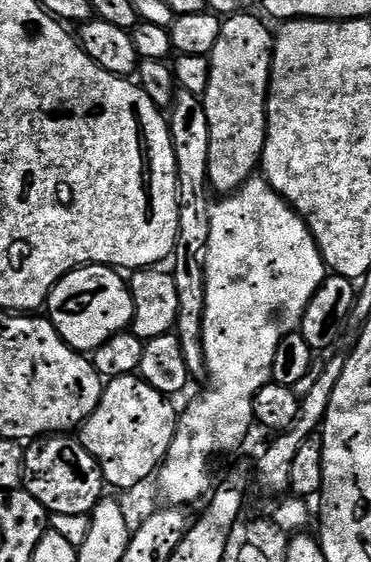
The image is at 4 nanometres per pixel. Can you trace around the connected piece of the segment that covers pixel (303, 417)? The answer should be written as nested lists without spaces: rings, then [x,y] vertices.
[[[331,354],[326,364],[322,367],[322,372],[318,376],[313,376],[312,382],[305,388],[298,405],[298,416],[296,421],[286,431],[275,434],[274,439],[262,451],[262,456],[258,459],[258,483],[270,495],[282,497],[290,491],[290,478],[292,477],[292,461],[296,461],[296,453],[309,439],[321,428],[323,419],[328,413],[328,405],[332,401],[332,389],[336,389],[336,381],[340,381],[340,373],[346,364],[346,355]]]

